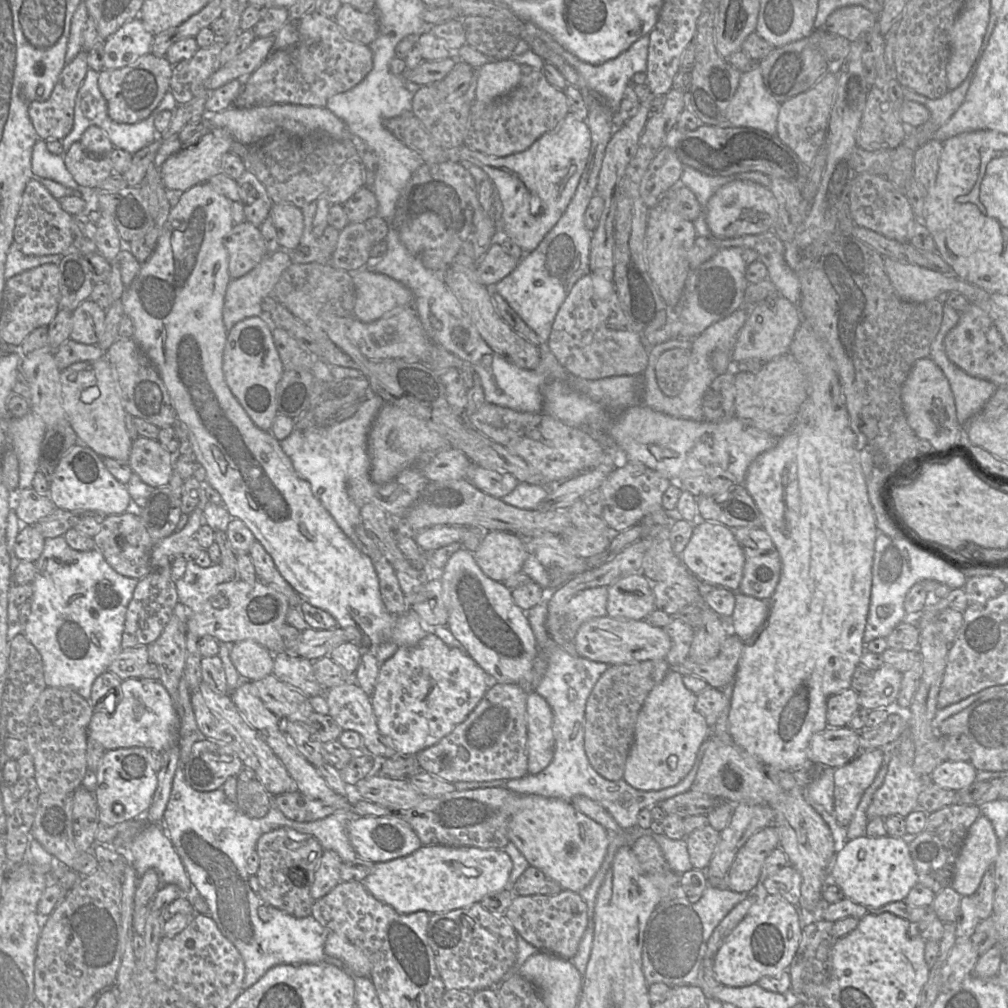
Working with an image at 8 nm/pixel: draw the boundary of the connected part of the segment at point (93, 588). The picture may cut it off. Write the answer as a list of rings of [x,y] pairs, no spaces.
[[[63,536],[45,539],[42,554],[34,563],[36,574],[31,583],[31,612],[23,634],[41,655],[46,685],[71,689],[89,701],[94,680],[107,671],[111,661],[122,650],[126,611],[138,579],[117,573],[97,548],[90,551],[72,549]]]

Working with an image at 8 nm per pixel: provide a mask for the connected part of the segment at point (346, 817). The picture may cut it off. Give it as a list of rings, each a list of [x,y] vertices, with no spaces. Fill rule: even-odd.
[[[221,788],[199,793],[183,791],[184,796],[181,796],[181,801],[176,803],[174,800],[175,793],[173,789],[172,799],[169,797],[160,825],[168,834],[175,851],[185,867],[190,882],[208,904],[209,916],[215,921],[222,934],[240,952],[245,964],[243,990],[255,984],[270,968],[277,965],[325,962],[343,968],[344,964],[341,960],[325,954],[324,945],[330,930],[323,927],[312,915],[297,918],[275,907],[268,906],[271,919],[264,922],[259,918],[257,909],[264,903],[250,887],[247,861],[256,849],[259,837],[264,833],[281,827],[288,827],[300,833],[309,834],[320,843],[324,851],[335,851],[343,862],[353,861],[357,854],[350,844],[347,826],[357,816],[349,810],[340,809],[316,821],[297,822],[287,818],[274,804],[272,797],[271,806],[267,814],[262,818],[252,818],[240,811],[236,804],[229,802]]]

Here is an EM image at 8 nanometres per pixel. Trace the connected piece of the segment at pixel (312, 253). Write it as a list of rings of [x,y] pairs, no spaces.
[[[313,201],[301,208],[304,220],[304,230],[300,240],[300,245],[290,255],[293,264],[320,263],[328,264],[332,254],[325,252],[320,244],[319,238],[313,233],[313,220],[317,209],[317,202]]]

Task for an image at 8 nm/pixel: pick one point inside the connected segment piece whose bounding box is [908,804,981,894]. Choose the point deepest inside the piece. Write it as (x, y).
(934, 852)

